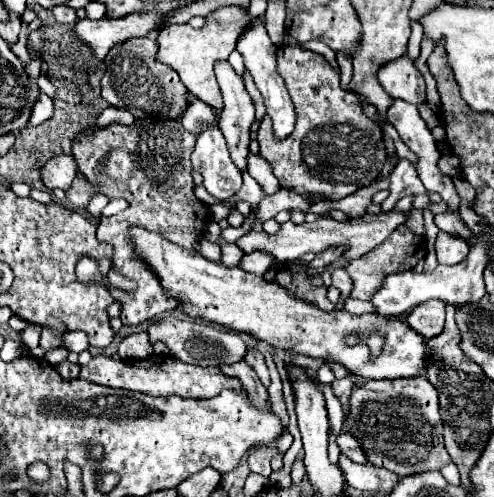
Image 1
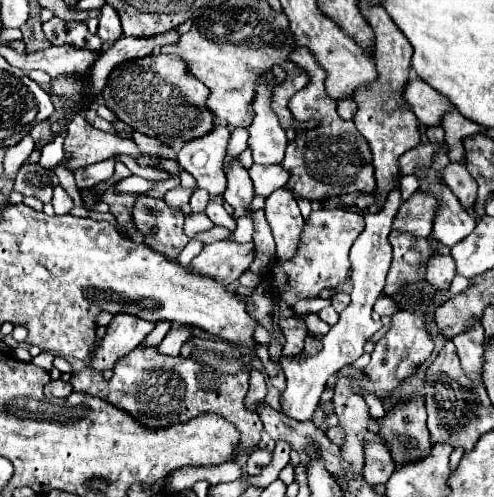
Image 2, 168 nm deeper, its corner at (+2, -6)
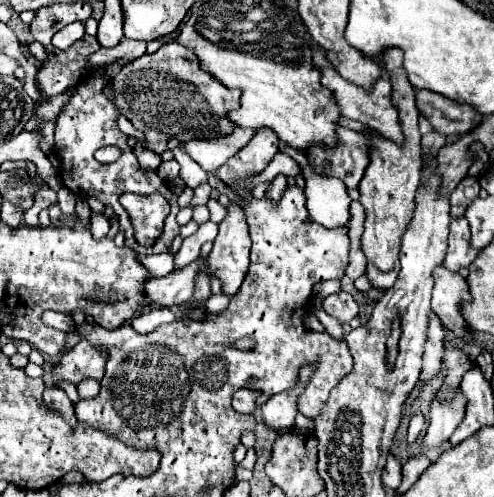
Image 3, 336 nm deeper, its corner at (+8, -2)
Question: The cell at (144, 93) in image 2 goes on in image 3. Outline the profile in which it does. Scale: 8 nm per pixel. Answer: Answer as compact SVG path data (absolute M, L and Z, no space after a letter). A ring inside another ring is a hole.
M166 43L152 55L140 57L140 67L122 67L110 83L112 101L138 131L144 133L146 147L156 155L168 149L170 139L210 139L230 133L234 125L226 117L228 111L240 105L240 91L232 91L204 73L192 51L178 43Z

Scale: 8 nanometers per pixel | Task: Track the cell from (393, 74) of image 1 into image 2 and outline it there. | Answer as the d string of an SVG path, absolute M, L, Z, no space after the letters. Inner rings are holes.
M412 79L406 85L404 99L408 99L408 103L414 109L414 115L426 127L442 125L444 115L454 109L450 99L446 99L444 95L438 95L438 91L434 91L432 87L426 87L426 83L420 83L420 79Z

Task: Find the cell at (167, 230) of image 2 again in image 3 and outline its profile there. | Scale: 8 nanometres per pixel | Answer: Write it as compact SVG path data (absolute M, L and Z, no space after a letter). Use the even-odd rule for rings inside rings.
M92 75L84 85L78 87L78 91L74 93L74 97L64 105L64 109L60 111L58 119L56 119L56 145L54 145L54 153L62 159L60 165L60 177L62 183L70 189L78 189L86 195L96 195L102 203L112 205L114 213L120 217L120 229L126 233L125 246L136 251L138 255L152 255L152 253L164 253L170 249L174 237L178 235L178 225L176 216L180 210L177 202L177 196L168 189L168 183L162 181L156 173L144 173L132 153L132 149L126 143L126 135L122 131L118 131L116 127L116 119L118 119L118 109L114 107L114 103L110 101L108 93L104 91L104 79L100 75ZM106 145L116 145L122 155L118 161L114 163L98 163L94 159L94 151L98 151L100 147ZM124 192L140 193L140 195L150 195L150 193L160 193L166 197L166 201L170 203L170 215L164 221L164 231L162 235L156 239L154 245L140 245L138 241L134 241L134 227L132 221L128 217L128 211L120 205L120 195Z

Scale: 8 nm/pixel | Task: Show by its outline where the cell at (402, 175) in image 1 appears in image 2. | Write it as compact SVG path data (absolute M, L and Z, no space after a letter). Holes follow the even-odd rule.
M392 191L388 195L388 201L382 211L378 211L376 215L372 215L372 213L364 215L366 229L362 231L362 235L354 241L354 245L350 249L352 283L354 283L352 303L340 313L340 321L334 327L330 327L330 331L324 335L322 351L316 355L308 355L308 357L306 357L306 353L298 353L294 357L284 357L284 355L280 357L280 365L286 373L286 389L280 397L280 409L290 419L296 419L296 421L312 419L328 379L332 375L336 375L344 365L350 365L352 361L356 361L364 353L366 339L372 337L382 327L382 323L372 321L370 315L372 315L374 301L382 295L384 279L390 269L392 245L388 243L388 235L392 231L392 221L394 221L394 215L398 213L400 203L402 203L400 191Z

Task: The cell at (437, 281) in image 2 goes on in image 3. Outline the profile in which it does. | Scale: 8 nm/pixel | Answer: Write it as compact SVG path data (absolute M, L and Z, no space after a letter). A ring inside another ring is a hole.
M444 265L434 269L432 279L434 279L432 311L440 317L440 321L446 327L450 327L458 337L464 339L466 331L470 329L460 315L460 303L464 299L470 299L466 279L460 273L444 269Z

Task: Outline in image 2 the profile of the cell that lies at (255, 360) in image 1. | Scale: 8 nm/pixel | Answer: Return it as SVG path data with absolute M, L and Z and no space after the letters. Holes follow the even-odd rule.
M252 371L250 375L250 389L246 393L246 409L250 411L256 411L258 409L258 403L262 403L266 397L266 381L264 381L264 375L260 371Z

